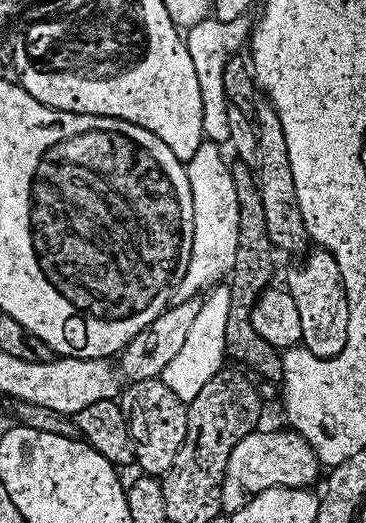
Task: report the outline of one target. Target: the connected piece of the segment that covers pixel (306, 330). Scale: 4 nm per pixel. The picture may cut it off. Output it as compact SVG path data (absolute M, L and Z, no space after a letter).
M323 248L309 249L302 261L304 263L297 268L296 274L288 278L290 285L300 286L294 290L301 326L299 341L308 349L307 353L317 360L335 358L346 344L349 327L349 301L346 300L341 268L330 251Z

